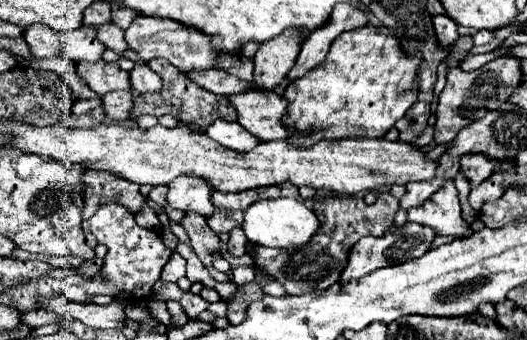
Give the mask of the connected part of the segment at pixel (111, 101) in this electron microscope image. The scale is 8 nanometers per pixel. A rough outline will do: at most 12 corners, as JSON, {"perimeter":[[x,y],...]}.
{"perimeter":[[121,90],[101,96],[111,120],[127,120],[133,94]]}

